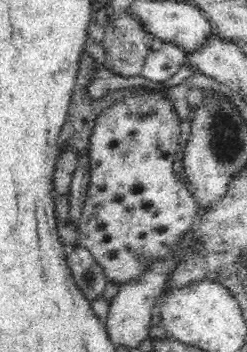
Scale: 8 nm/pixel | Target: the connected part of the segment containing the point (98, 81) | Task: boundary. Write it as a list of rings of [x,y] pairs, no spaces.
[[[97,63],[97,67],[92,76],[90,85],[87,86],[88,98],[92,100],[102,100],[108,94],[113,93],[116,90],[124,90],[128,88],[140,87],[140,89],[146,90],[165,90],[163,82],[150,82],[143,76],[124,78],[116,76],[114,73],[108,71],[102,64]]]

